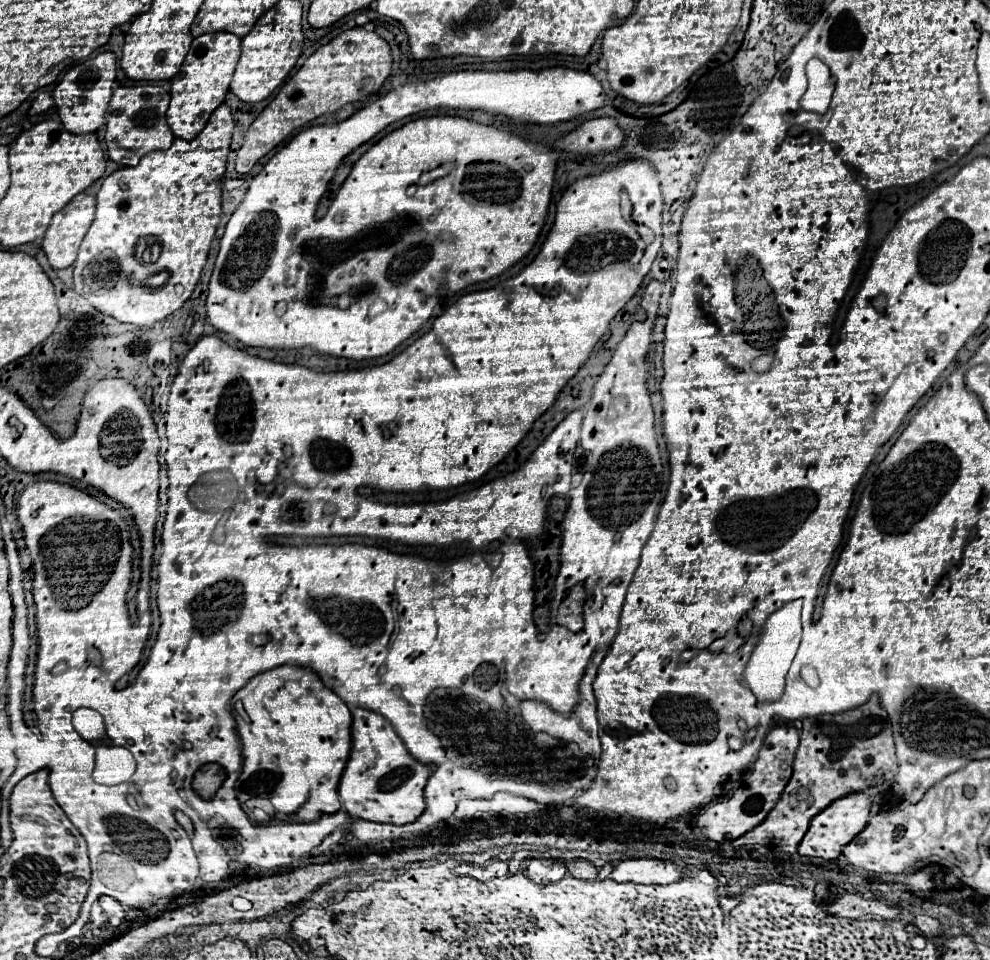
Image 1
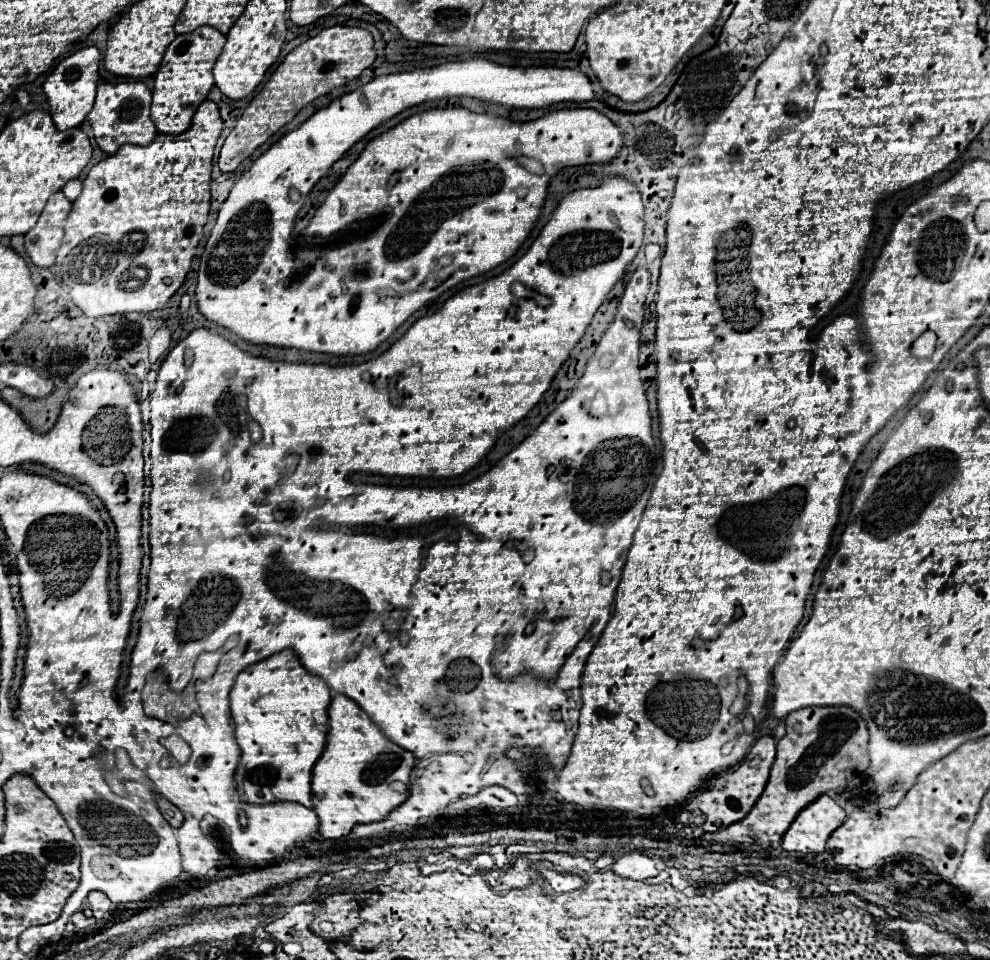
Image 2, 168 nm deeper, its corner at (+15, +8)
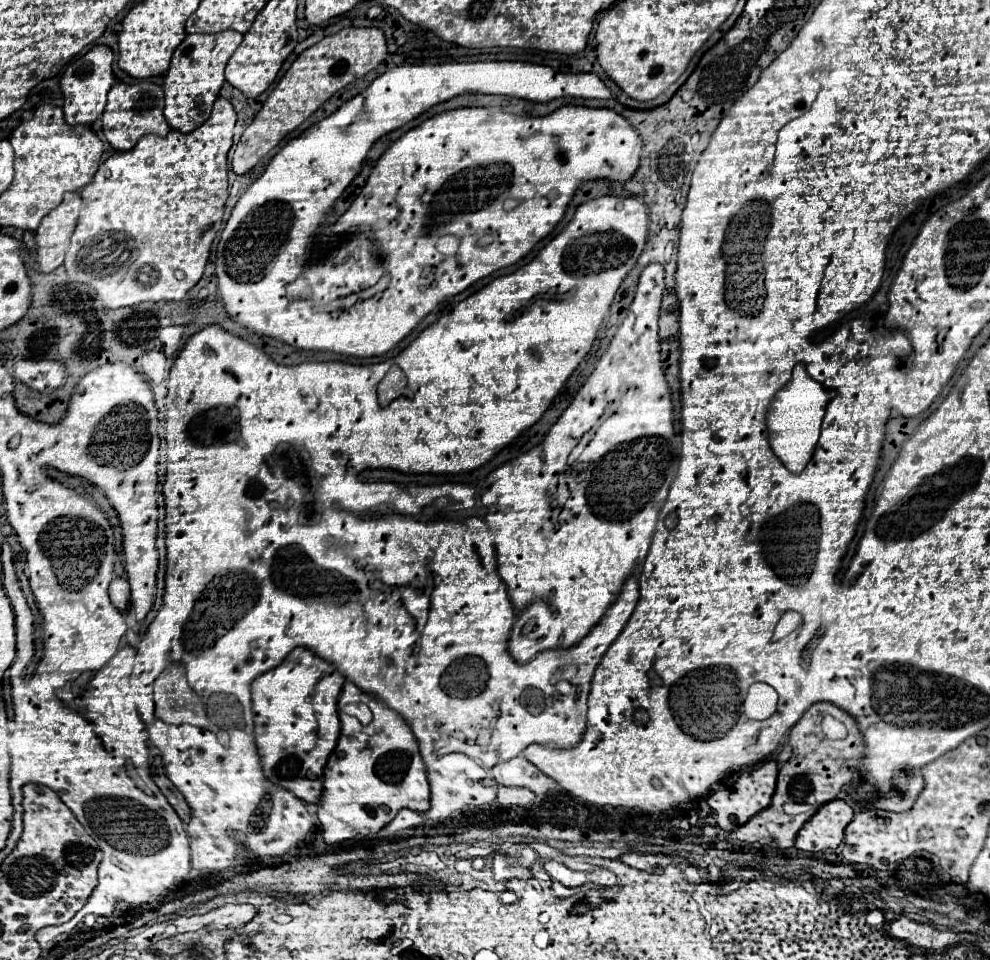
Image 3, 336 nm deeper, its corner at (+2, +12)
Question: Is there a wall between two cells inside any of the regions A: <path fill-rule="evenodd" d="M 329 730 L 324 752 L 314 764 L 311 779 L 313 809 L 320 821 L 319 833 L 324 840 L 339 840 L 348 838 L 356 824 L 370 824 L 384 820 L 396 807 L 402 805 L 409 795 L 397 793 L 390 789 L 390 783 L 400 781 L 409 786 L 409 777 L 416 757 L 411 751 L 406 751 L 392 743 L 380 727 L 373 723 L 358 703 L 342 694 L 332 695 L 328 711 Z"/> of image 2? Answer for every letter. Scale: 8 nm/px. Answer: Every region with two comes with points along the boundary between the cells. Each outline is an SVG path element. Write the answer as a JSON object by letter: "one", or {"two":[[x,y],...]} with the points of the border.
{"A":"one"}

